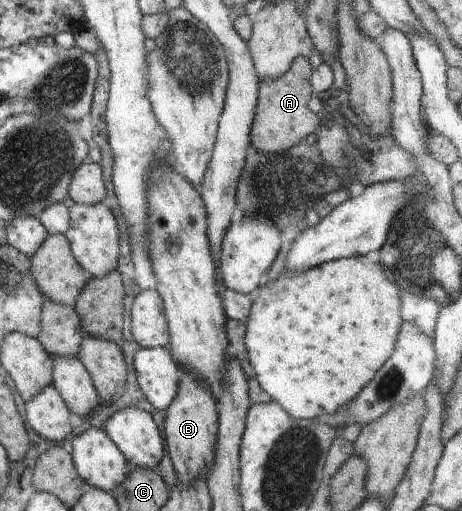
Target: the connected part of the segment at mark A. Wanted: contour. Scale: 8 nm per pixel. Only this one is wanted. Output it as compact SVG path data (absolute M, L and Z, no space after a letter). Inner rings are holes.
M298 55L284 74L274 80L260 81L251 128L251 145L258 152L282 154L304 141L309 134L316 133L322 125L325 119L323 114L312 111L310 106L315 95L309 81L312 71L308 59Z

